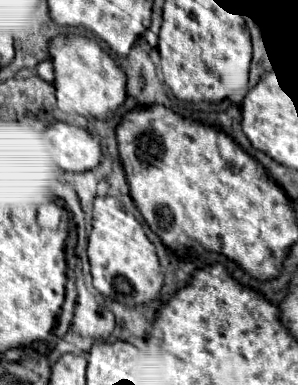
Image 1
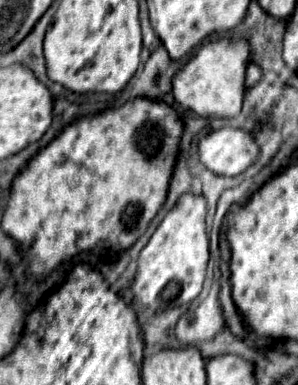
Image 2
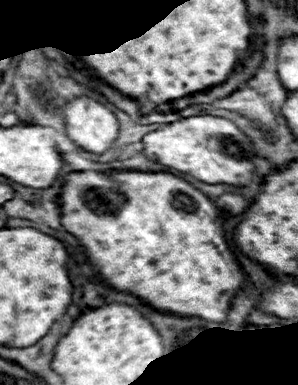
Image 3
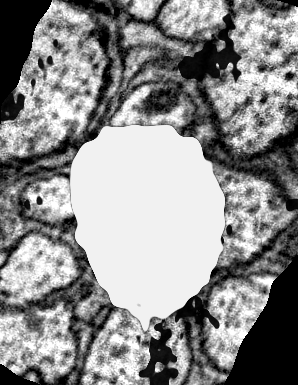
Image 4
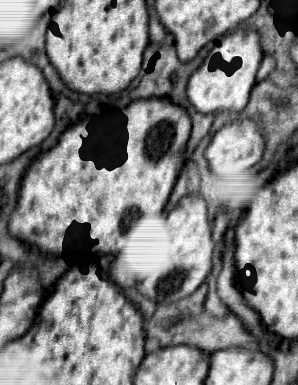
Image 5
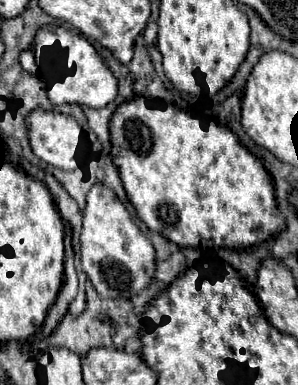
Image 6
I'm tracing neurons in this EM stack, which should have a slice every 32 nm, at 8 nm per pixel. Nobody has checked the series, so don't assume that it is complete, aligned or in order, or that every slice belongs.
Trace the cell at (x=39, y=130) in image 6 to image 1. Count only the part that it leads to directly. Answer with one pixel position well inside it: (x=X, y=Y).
(x=73, y=150)

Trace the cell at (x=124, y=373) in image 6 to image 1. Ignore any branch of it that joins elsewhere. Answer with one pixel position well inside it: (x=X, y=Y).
(x=115, y=374)

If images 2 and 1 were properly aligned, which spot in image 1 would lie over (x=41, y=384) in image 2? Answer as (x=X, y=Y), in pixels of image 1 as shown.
(x=258, y=368)

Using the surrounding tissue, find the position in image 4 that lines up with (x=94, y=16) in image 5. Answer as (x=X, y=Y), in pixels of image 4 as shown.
(x=130, y=378)

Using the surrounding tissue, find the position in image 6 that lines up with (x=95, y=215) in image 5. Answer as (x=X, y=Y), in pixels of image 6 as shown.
(x=203, y=212)

